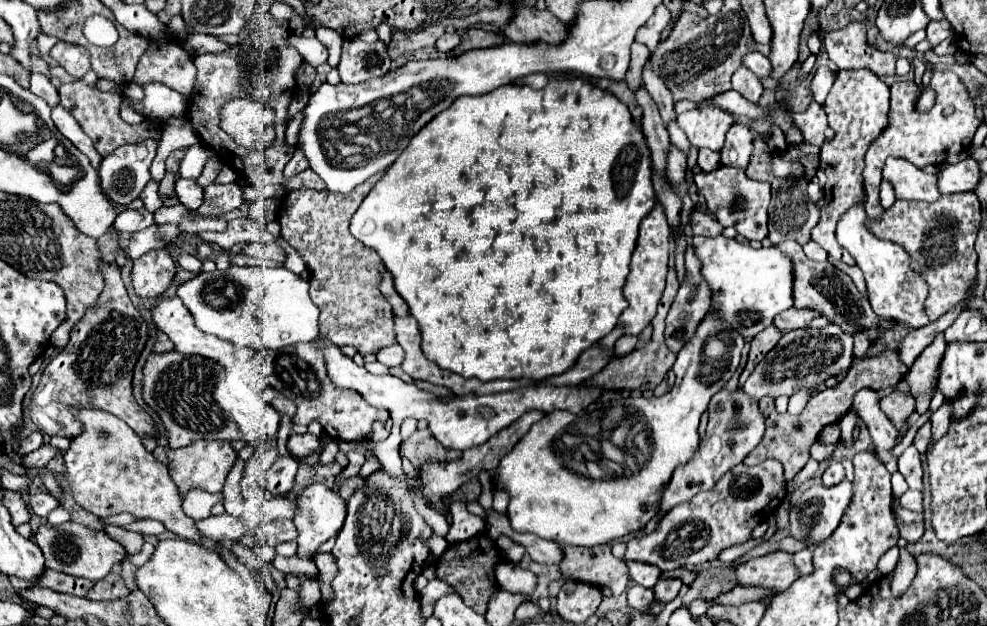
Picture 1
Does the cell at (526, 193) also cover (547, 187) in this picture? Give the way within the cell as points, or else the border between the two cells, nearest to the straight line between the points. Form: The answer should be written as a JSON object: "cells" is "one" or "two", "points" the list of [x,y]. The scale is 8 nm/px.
{"cells":"one","points":[[520,202],[541,201]]}

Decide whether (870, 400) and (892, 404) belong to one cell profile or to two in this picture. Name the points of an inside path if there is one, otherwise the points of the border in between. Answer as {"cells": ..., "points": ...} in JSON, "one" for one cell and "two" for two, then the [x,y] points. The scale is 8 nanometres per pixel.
{"cells":"two","points":[[897,391],[884,396],[880,406],[884,414],[891,420],[891,423],[894,423],[894,426],[899,431]]}

